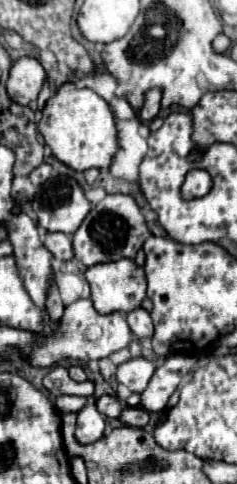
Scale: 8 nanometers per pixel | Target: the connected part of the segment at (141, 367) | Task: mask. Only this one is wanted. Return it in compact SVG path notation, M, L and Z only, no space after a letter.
M131 358L117 366L117 382L125 384L131 392L141 394L155 372L155 364L145 358Z

